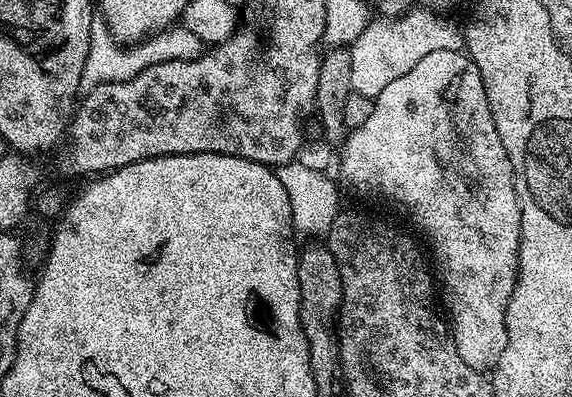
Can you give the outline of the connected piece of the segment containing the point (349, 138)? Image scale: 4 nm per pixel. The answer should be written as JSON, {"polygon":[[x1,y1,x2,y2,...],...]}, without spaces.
{"polygon":[[436,50,425,58,420,58,411,70,401,78,395,79,373,101,371,118,363,122,363,126,352,129,340,145,341,176,340,179,363,196,385,198,401,204,410,214,412,220,421,228,425,235,424,243,429,243,431,264,435,269,436,279,439,281,440,291,449,288,449,298,443,302,447,313,447,323,451,328,457,324,457,332,453,335,455,350,465,348,473,360,485,360,492,369,497,367,499,358,503,358,503,350,507,350,507,302,511,302,511,294,515,290,517,281,517,267,519,266,519,242,521,241,522,214,519,210,518,196,515,194,514,172,511,170,510,159,507,158,503,142,491,117,490,103,487,102,486,91,483,88,483,78,475,66,475,62,464,51]]}

